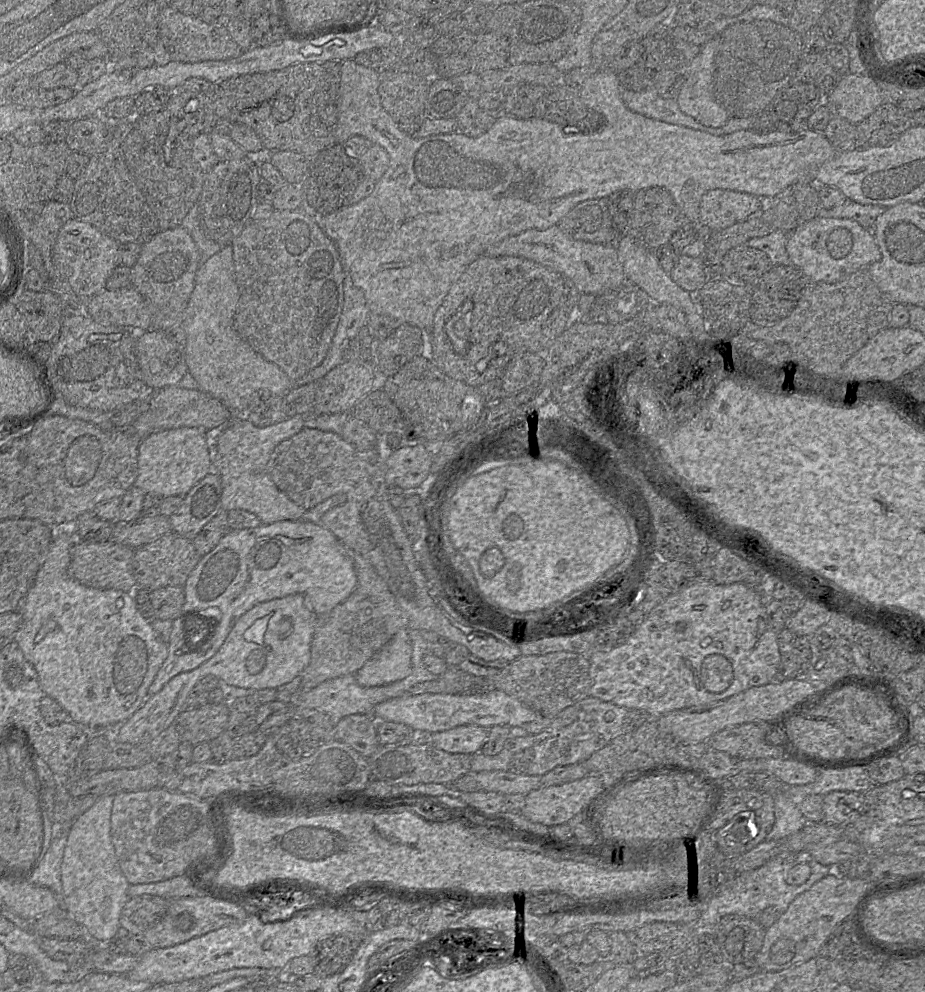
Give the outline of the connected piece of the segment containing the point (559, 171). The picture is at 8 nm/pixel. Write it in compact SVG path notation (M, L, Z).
M354 59L341 62L338 121L335 128L335 138L336 143L344 144L353 136L362 136L369 140L371 145L380 145L389 154L389 168L376 182L375 188L369 196L353 205L343 207L314 220L318 222L324 233L336 245L343 264L344 278L346 273L349 273L354 285L362 289L370 312L379 315L388 315L400 322L417 326L421 330L424 343L424 353L421 355L427 358L431 358L431 332L434 325L435 313L450 289L467 267L479 256L484 255L487 248L507 237L520 234L530 229L545 230L553 225L557 225L575 206L586 200L608 198L613 193L623 190L638 192L649 187L662 187L672 195L677 205L686 215L688 222L698 226L697 239L684 248L681 254L690 257L701 257L703 252L708 248L710 232L714 231L700 223L700 204L706 192L713 189L726 189L745 192L763 200L770 200L793 184L815 183L816 170L819 166L837 155L836 149L829 142L824 132L812 129L806 129L799 133L739 130L718 136L690 127L658 121L632 112L627 108L622 99L622 86L618 79L618 72L612 68L590 72L583 88L580 90L580 96L582 102L588 109L588 115L590 113L589 111L595 111L603 115L604 120L600 123L596 119L592 120L589 129L583 126L567 128L567 131L570 133L563 131L563 125L548 121L544 118L521 119L513 115L501 115L491 128L479 137L470 137L461 130L458 130L449 134L417 138L402 131L396 119L384 109L379 95L379 85L380 73L372 66L364 66L357 63Z

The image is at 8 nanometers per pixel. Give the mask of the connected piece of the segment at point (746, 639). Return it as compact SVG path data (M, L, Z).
M714 581L687 582L680 590L669 595L664 601L657 605L625 642L615 646L609 651L585 654L588 656L590 662L590 677L592 679L590 696L624 707L628 710L638 709L646 711L651 718L659 718L675 710L727 699L748 688L768 684L776 679L776 673L780 664L778 632L779 631L772 627L767 617L765 606L761 603L754 587L750 587L744 582L735 582L732 584L717 584Z

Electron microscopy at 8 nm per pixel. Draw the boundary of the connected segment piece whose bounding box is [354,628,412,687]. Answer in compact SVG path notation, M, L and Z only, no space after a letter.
M402 628L354 674L356 681L362 687L374 687L402 680L412 672L411 656L409 628Z

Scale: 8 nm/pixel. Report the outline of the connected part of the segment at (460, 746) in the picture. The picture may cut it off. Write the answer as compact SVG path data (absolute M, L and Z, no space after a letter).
M462 725L433 733L433 745L449 753L476 754L488 737L488 728Z

